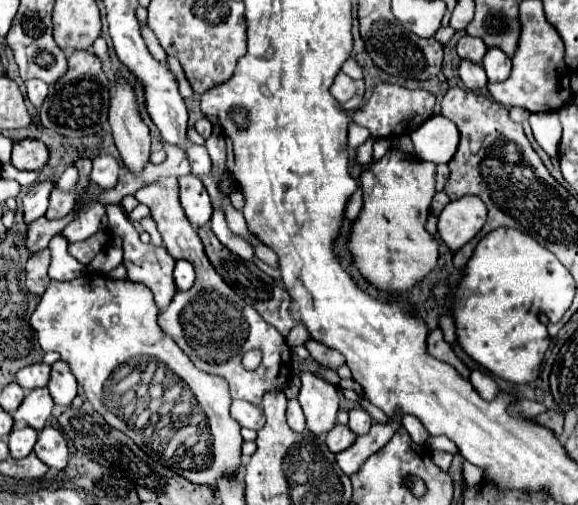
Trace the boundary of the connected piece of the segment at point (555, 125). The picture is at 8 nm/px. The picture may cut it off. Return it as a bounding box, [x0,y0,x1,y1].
[530,112,562,156]

